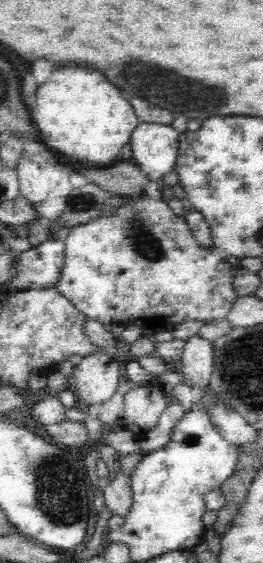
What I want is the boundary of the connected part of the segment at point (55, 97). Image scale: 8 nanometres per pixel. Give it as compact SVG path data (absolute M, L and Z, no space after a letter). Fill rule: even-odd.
M74 65L54 71L52 79L38 87L31 112L44 145L72 164L100 167L123 161L122 147L140 122L122 89L114 87L100 71Z

